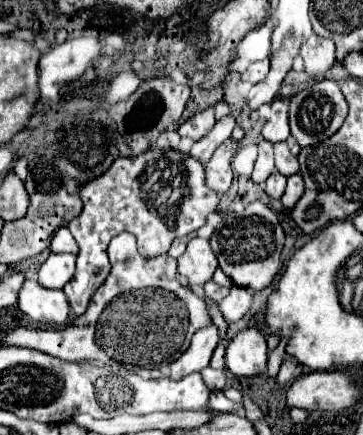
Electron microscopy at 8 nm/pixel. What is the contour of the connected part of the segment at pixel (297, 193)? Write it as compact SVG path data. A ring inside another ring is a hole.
M295 173L295 175L291 175L287 179L287 189L285 189L283 197L281 197L281 203L287 209L291 209L295 205L295 201L301 197L301 193L303 193L303 179L301 179L299 173Z

